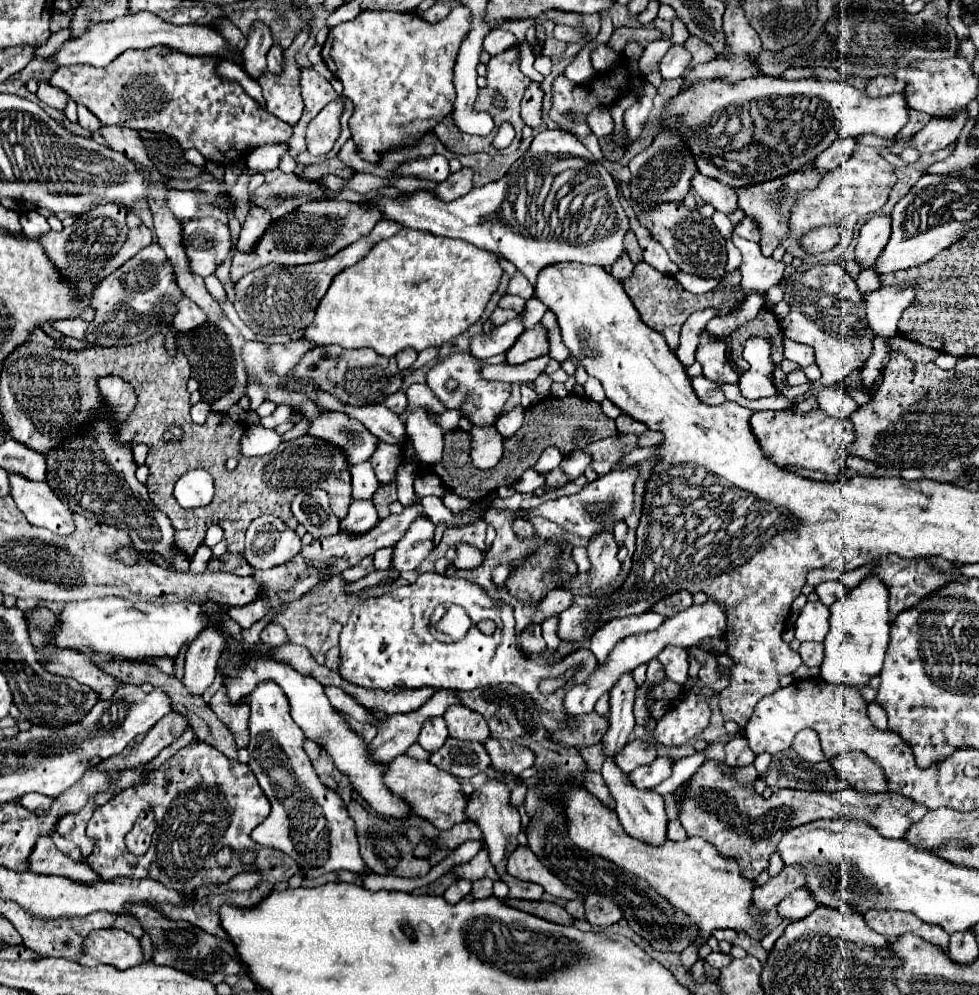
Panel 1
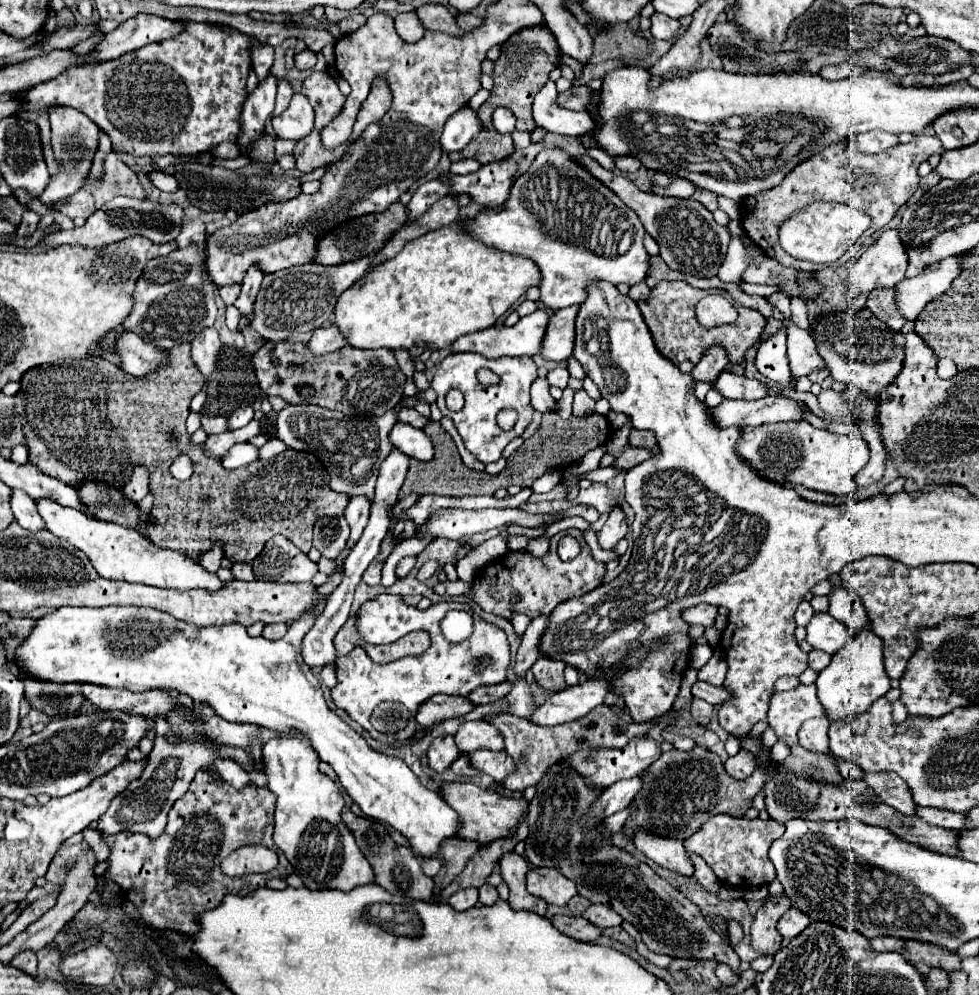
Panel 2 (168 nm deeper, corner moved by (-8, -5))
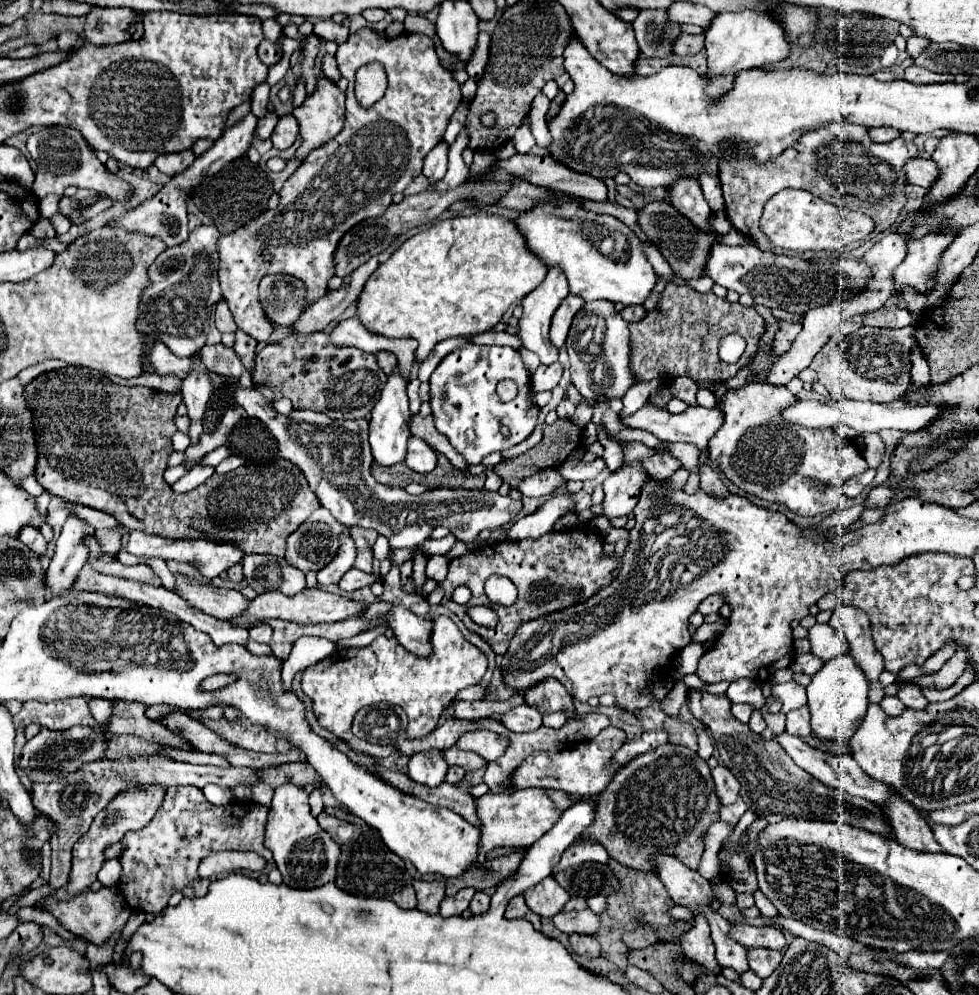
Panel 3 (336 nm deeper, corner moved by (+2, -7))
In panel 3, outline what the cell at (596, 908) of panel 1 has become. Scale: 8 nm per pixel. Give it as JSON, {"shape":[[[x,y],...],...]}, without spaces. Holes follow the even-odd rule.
{"shape":[[[591,909],[571,911],[571,913],[561,911],[561,913],[555,915],[551,921],[553,921],[553,925],[555,925],[559,931],[563,931],[563,933],[567,933],[567,935],[571,935],[571,933],[593,935],[593,933],[597,931],[599,923],[601,923],[599,917],[597,917],[597,913],[593,913]]]}

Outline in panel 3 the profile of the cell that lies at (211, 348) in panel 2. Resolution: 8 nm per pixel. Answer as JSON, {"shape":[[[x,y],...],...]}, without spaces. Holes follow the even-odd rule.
{"shape":[[[199,355],[193,357],[193,365],[195,365],[195,369],[183,381],[181,395],[183,395],[183,403],[187,407],[187,415],[189,415],[189,421],[191,421],[187,435],[191,439],[191,445],[197,445],[199,437],[203,433],[205,405],[211,397],[211,379],[207,377],[207,369],[205,369],[203,361],[199,359]]]}

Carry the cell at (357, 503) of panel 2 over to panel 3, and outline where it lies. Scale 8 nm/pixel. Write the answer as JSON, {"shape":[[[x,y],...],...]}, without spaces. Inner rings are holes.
{"shape":[[[345,529],[345,533],[341,535],[339,553],[327,567],[323,567],[317,573],[317,585],[327,587],[331,583],[339,583],[341,577],[353,567],[353,561],[355,561],[355,545],[353,545],[353,539],[349,537],[349,531]]]}

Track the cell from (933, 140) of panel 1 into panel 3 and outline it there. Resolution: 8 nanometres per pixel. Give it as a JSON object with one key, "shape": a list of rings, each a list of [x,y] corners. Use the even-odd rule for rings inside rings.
{"shape":[[[829,123],[821,129],[803,133],[795,145],[785,149],[785,153],[757,163],[757,159],[749,151],[735,151],[735,155],[723,155],[719,161],[719,181],[725,197],[727,219],[733,227],[753,237],[759,249],[773,249],[769,239],[759,233],[759,217],[763,213],[765,201],[779,193],[781,189],[795,187],[805,189],[827,203],[861,211],[875,221],[873,235],[879,235],[887,227],[895,223],[901,209],[905,207],[905,171],[903,165],[907,159],[917,157],[919,151],[913,141],[893,139],[889,143],[875,143],[869,139],[869,129],[853,123]]]}

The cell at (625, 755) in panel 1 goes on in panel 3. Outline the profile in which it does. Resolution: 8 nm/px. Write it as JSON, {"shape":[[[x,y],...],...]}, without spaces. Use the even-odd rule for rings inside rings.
{"shape":[[[603,729],[593,741],[583,741],[573,749],[559,753],[533,753],[511,773],[511,789],[525,787],[545,787],[559,789],[565,793],[581,793],[583,797],[597,797],[619,771],[619,765],[613,763],[613,753],[623,745],[625,733],[619,729]]]}

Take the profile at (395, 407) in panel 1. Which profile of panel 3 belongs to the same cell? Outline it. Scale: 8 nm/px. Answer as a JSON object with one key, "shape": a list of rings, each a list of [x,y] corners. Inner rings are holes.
{"shape":[[[415,415],[413,421],[411,421],[411,433],[413,433],[415,437],[425,439],[435,451],[443,453],[443,455],[451,461],[453,467],[457,467],[457,469],[467,469],[467,467],[469,467],[469,463],[461,457],[461,453],[457,453],[457,451],[453,449],[453,445],[449,445],[449,441],[435,429],[431,415],[429,415],[429,417]]]}

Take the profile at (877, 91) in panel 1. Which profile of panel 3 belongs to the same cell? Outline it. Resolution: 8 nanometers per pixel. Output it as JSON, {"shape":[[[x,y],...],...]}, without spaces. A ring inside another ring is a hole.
{"shape":[[[911,65],[905,69],[903,79],[909,83],[945,83],[945,81],[953,81],[953,75],[939,75],[939,73],[933,73],[929,69]]]}

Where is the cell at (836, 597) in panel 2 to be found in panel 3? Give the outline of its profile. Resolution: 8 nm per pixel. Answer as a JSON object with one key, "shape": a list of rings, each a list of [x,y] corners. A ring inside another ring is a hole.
{"shape":[[[837,605],[831,611],[829,623],[849,639],[849,655],[863,669],[871,685],[869,703],[879,703],[885,697],[885,691],[879,683],[879,675],[883,673],[883,657],[873,645],[867,613],[861,613],[861,609],[853,609],[851,605]]]}

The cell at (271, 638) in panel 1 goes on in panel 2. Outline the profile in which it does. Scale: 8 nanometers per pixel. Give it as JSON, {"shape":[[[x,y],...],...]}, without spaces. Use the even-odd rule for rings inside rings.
{"shape":[[[273,623],[273,625],[265,625],[261,635],[265,639],[273,639],[275,641],[275,639],[281,639],[285,633],[287,633],[287,625],[285,623]]]}

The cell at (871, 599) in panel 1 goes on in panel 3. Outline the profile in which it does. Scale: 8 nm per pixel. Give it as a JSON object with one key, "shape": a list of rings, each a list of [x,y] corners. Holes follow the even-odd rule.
{"shape":[[[851,655],[837,657],[835,661],[825,663],[817,675],[813,675],[811,685],[807,687],[807,697],[811,699],[811,731],[821,741],[847,743],[857,727],[861,725],[867,711],[867,691],[869,683],[863,671],[855,665]]]}

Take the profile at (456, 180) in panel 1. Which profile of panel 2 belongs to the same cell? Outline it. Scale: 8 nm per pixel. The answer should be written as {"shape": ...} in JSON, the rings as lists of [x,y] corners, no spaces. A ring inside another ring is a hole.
{"shape":[[[449,193],[445,195],[443,199],[439,199],[439,203],[435,203],[421,219],[417,219],[415,223],[411,223],[409,227],[401,229],[397,235],[393,235],[391,243],[387,243],[383,247],[383,251],[379,253],[379,257],[373,261],[371,267],[379,265],[383,259],[389,259],[393,255],[397,255],[397,251],[405,245],[405,241],[411,241],[411,239],[417,239],[421,235],[427,235],[439,227],[447,227],[451,223],[455,223],[459,219],[459,211],[461,211],[461,205],[457,201],[457,195],[455,193]]]}

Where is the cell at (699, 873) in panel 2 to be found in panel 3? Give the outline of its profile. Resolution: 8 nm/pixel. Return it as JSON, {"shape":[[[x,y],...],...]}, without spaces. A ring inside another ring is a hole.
{"shape":[[[695,915],[695,919],[697,919],[695,927],[681,939],[683,955],[689,959],[695,959],[699,965],[703,965],[707,973],[719,975],[721,967],[715,959],[715,945],[711,941],[709,923],[703,915]]]}

